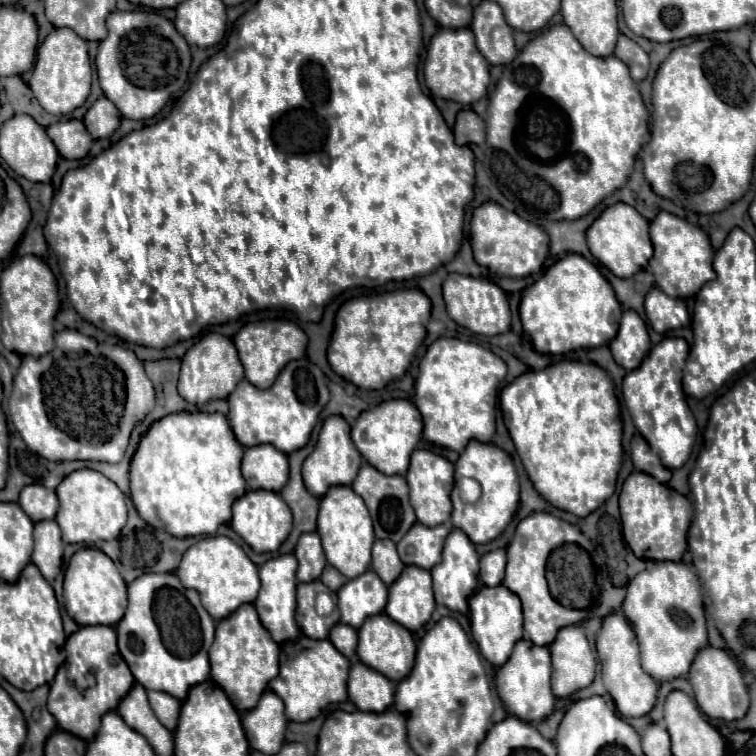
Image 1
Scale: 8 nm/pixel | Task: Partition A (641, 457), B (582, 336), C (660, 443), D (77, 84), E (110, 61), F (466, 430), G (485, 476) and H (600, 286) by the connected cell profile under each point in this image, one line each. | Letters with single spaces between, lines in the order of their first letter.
A
B H
C
D
E
F
G

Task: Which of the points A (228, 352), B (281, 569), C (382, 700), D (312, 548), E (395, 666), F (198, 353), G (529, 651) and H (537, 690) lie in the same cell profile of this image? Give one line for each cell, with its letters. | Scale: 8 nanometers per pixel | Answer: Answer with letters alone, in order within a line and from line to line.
A F
B
C
D
E
G H

